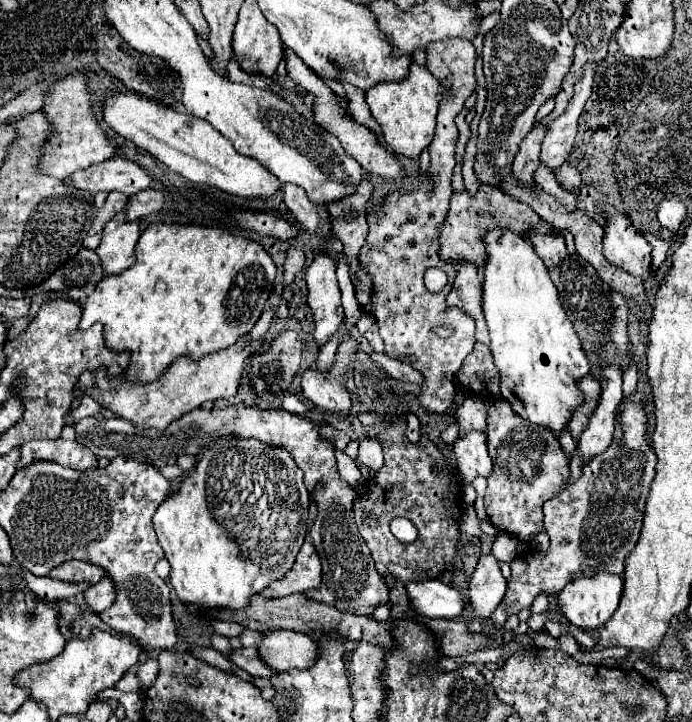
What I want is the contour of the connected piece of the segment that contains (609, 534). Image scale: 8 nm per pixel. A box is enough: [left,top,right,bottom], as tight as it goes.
[487,393,657,629]

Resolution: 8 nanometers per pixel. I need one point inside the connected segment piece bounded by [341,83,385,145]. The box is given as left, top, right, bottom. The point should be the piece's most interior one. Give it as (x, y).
(358, 108)

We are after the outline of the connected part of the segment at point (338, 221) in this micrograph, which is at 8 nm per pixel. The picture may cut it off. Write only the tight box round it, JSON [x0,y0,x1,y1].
[327,179,373,281]

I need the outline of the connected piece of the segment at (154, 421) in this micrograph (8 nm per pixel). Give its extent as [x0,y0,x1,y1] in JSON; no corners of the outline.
[81,337,261,429]

